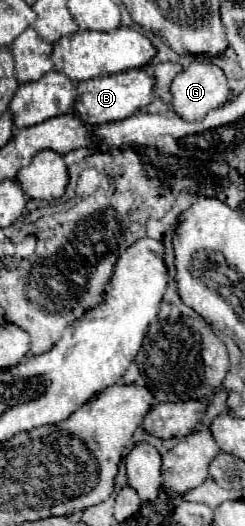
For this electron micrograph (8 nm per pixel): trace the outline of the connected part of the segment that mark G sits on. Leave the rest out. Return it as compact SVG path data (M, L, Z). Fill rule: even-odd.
M191 62L171 84L173 110L185 122L203 120L213 108L221 108L229 100L225 74L215 64Z

